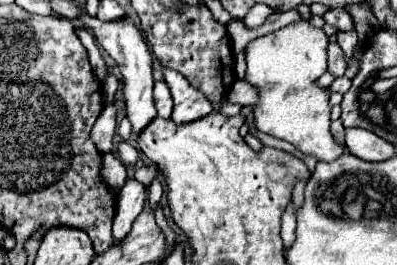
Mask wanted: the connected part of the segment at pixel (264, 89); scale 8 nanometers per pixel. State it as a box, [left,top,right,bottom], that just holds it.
[245,19,345,161]

